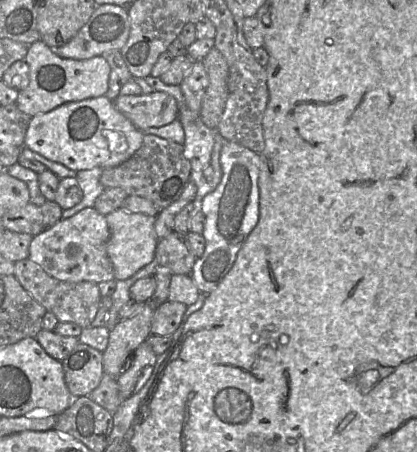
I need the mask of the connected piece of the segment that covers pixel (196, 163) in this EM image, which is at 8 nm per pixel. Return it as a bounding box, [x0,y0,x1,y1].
[144,75,227,203]

